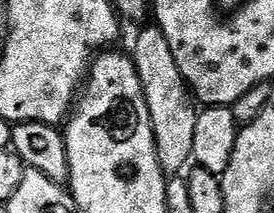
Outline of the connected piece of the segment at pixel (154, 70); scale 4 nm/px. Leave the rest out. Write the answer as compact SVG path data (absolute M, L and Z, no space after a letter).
M149 27L142 30L137 35L132 49L130 48L130 56L136 64L146 95L146 107L150 111L150 123L154 131L154 143L160 168L168 175L179 174L187 170L192 161L197 102L187 83L182 79L182 71L178 71L178 63L174 63L174 55L166 43L166 35L162 35L160 29Z

